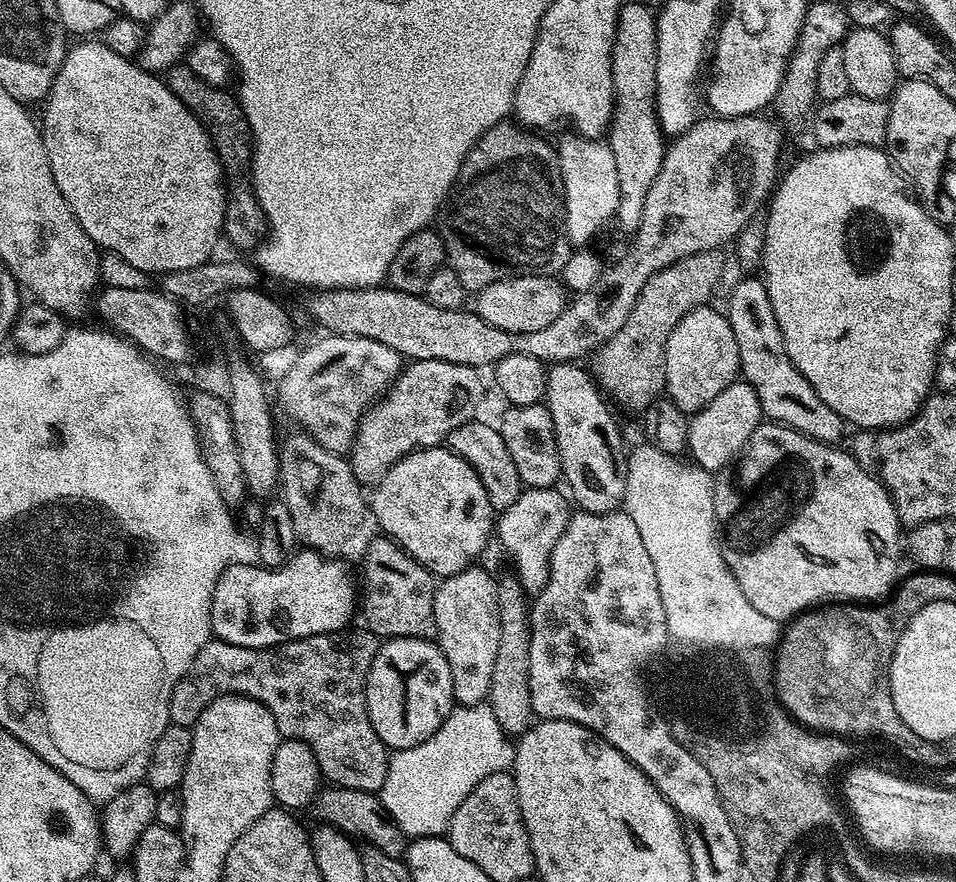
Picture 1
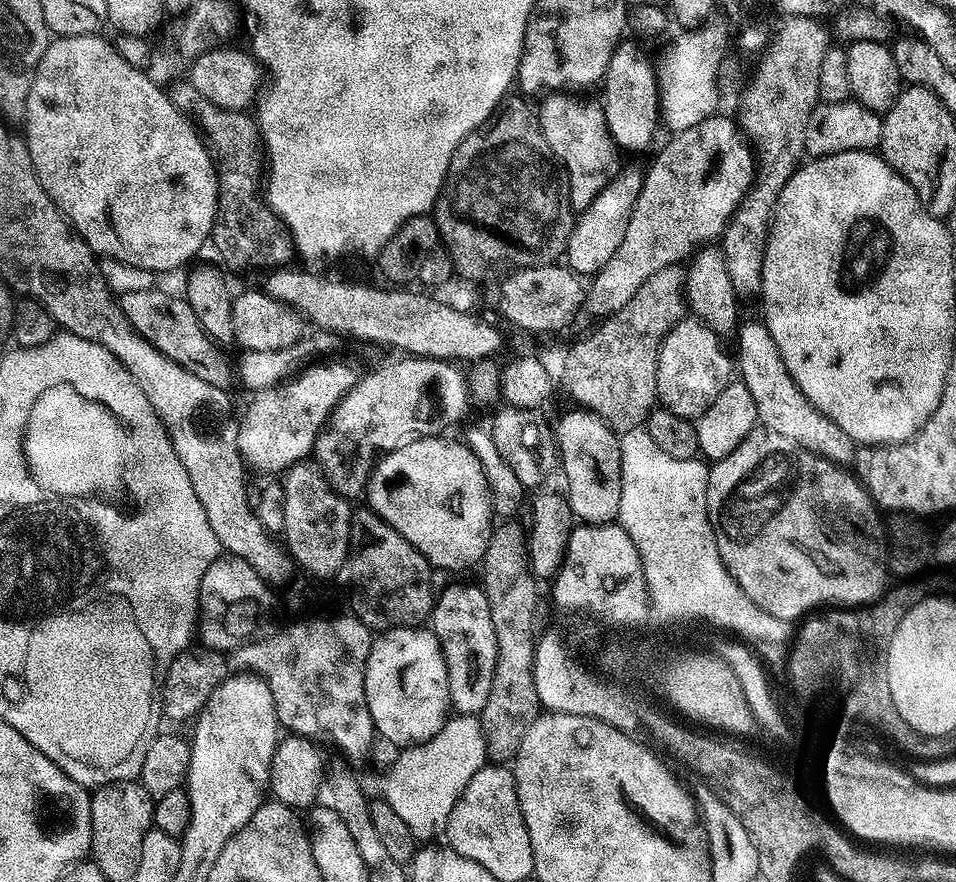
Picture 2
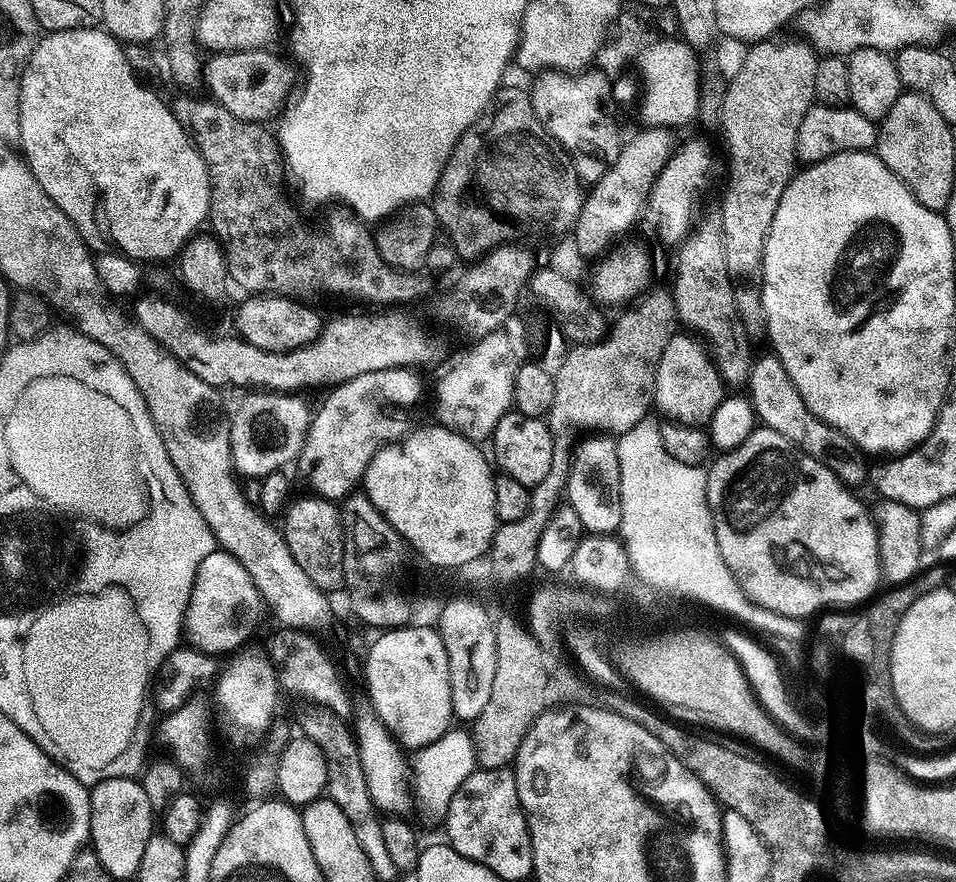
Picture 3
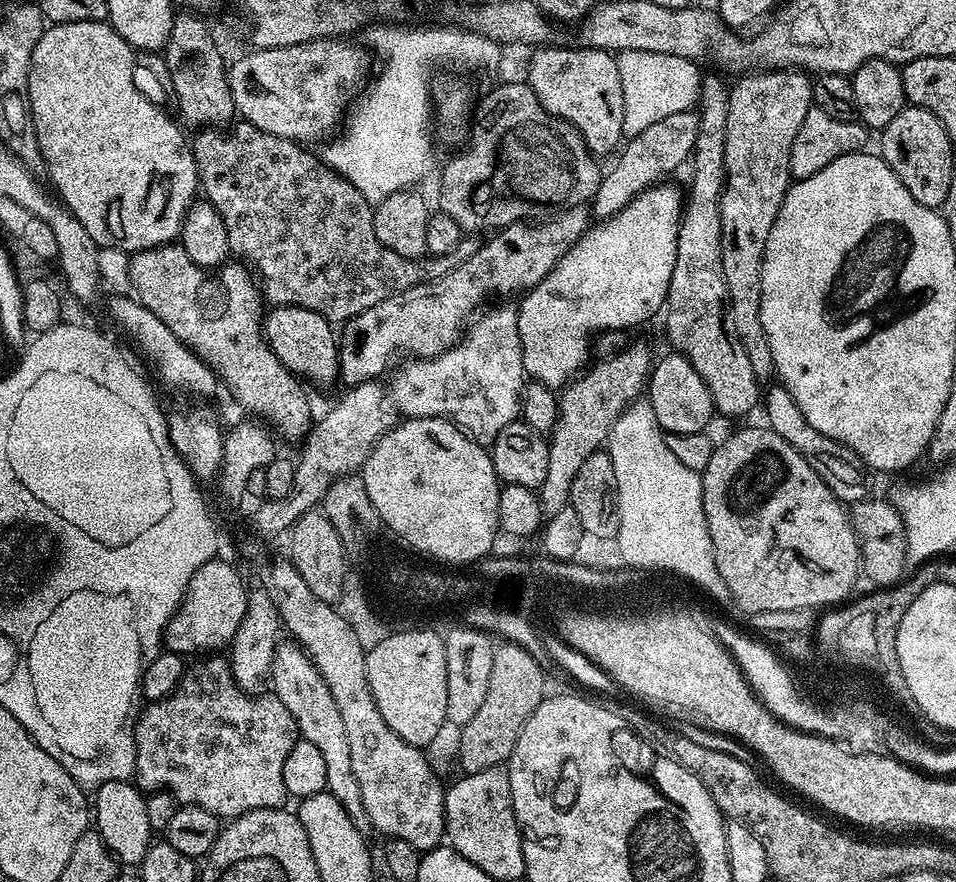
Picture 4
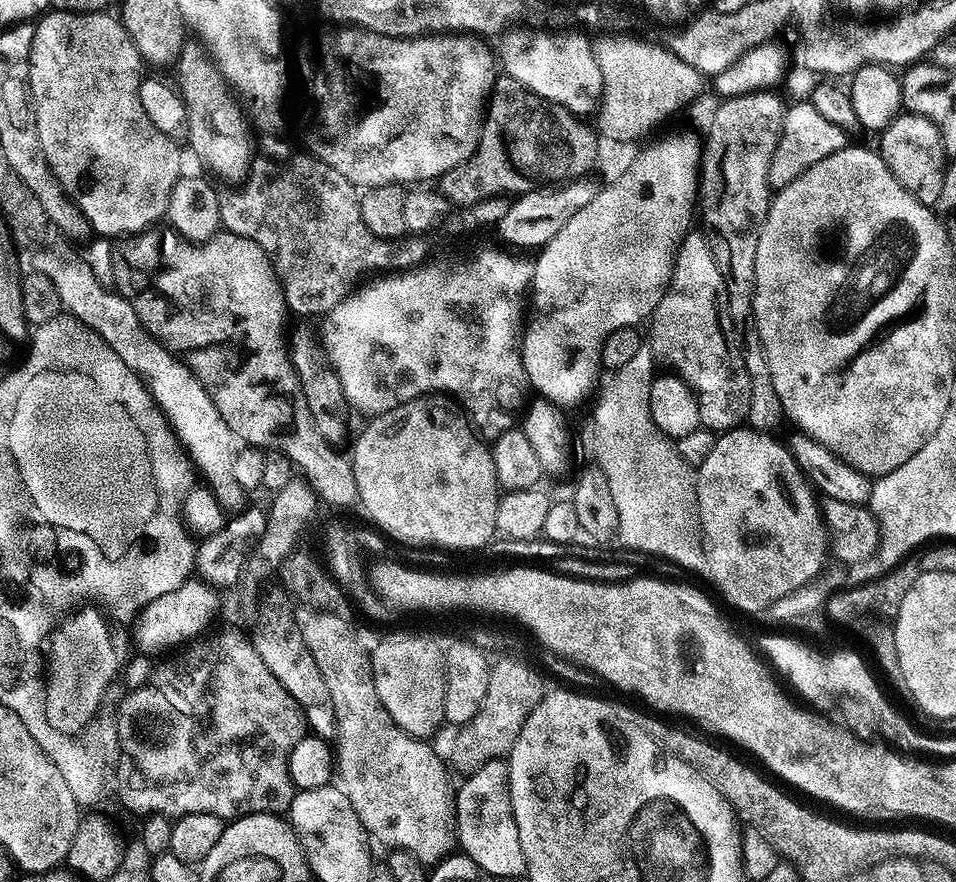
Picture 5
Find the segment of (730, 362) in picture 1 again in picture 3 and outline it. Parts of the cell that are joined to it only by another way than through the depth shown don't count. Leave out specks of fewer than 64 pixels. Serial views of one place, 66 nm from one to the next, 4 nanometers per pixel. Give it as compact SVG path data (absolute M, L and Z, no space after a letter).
M672 335L670 342L666 342L666 350L662 350L662 358L658 358L654 408L661 417L664 415L677 424L704 426L724 401L726 385L705 347L693 335L680 335Z

